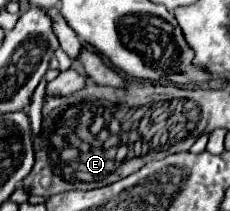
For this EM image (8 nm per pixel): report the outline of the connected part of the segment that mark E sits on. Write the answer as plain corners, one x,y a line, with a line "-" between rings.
88,83
82,91
68,97
46,97
42,109
42,133
34,137
36,163
30,175
22,181
30,195
56,195
70,189
96,189
110,185
154,159
164,159
172,153
188,151
194,141
206,133
212,115
210,89
182,89
176,85
128,85
124,89
100,87

